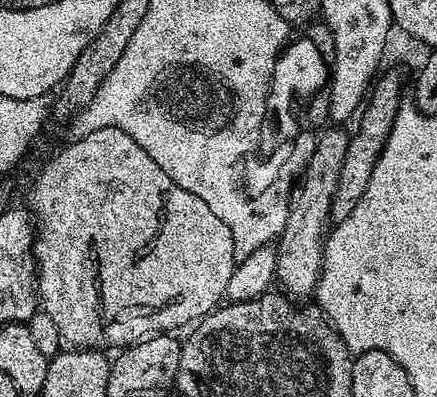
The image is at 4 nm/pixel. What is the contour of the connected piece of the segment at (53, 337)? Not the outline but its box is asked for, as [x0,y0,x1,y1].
[26,128,238,358]

